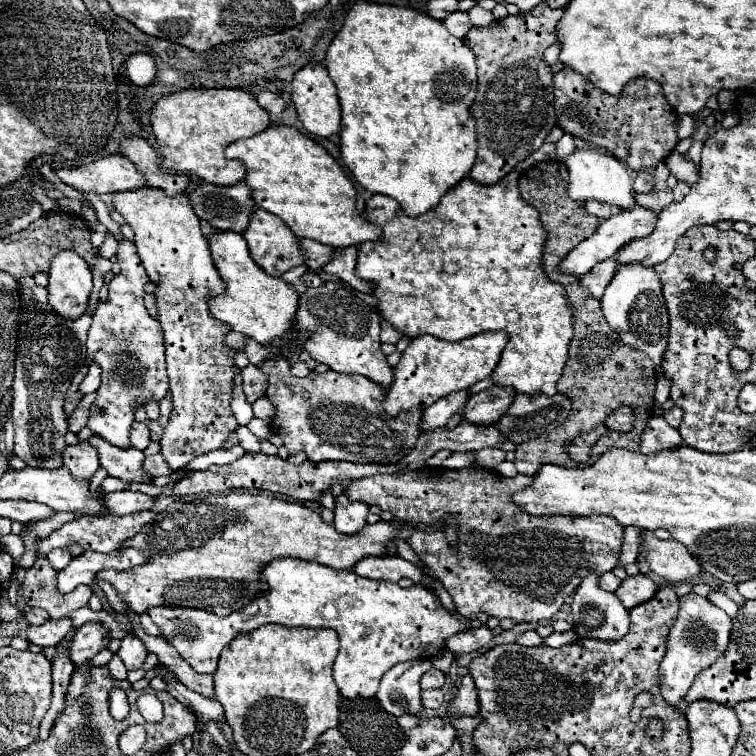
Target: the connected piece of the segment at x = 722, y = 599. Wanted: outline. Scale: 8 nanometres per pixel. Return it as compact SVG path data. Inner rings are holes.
M713 591L711 595L709 595L709 601L713 603L713 605L717 605L717 607L721 607L725 613L729 613L731 617L735 617L737 615L737 611L741 609L741 605L737 605L735 601L731 601L727 595L723 595L723 593L717 593L717 591Z

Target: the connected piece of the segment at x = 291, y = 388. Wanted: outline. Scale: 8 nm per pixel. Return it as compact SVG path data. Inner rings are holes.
M285 355L269 357L265 359L259 369L269 381L267 397L275 407L275 417L271 419L273 431L283 439L283 445L289 449L291 455L305 451L311 461L359 461L359 463L397 463L401 461L415 445L419 437L419 421L421 421L421 409L411 409L403 413L401 417L389 417L383 411L381 399L383 389L381 385L369 381L361 375L347 375L347 373L333 373L331 369L325 373L311 373L303 379L297 379L289 373L289 359Z

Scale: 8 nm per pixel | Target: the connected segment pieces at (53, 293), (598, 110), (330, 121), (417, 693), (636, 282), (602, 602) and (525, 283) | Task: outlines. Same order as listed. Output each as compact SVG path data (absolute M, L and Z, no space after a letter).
M61 251L51 261L49 269L49 303L67 319L77 319L87 311L89 295L93 289L91 269L73 251Z
M565 67L553 79L555 109L559 109L557 125L603 153L623 161L629 169L655 169L675 149L677 113L663 97L661 85L651 79L633 79L619 97L603 93L581 73Z
M305 65L303 69L299 69L291 81L291 89L293 89L293 93L291 93L293 105L299 113L303 127L309 133L319 135L319 137L329 137L329 135L339 133L341 107L339 107L339 99L337 99L337 89L323 65Z
M415 659L405 661L395 667L391 667L379 685L377 699L381 707L391 715L403 715L413 713L419 715L421 711L421 687L419 679L425 671L431 669L429 659Z
M623 265L617 269L609 285L605 287L603 299L601 299L601 309L605 315L605 321L609 327L625 337L625 345L643 351L649 355L653 365L659 369L663 353L667 349L667 329L669 329L669 319L667 319L667 307L663 303L661 295L661 283L659 277L655 275L653 267L641 267L641 265Z
M589 575L581 581L573 595L573 627L581 639L599 639L599 641L619 641L629 631L629 611L619 603L613 593L607 593L599 587L599 575Z
M511 171L509 175L505 175L499 183L495 185L479 185L475 183L473 179L465 177L463 181L459 181L455 185L455 189L449 189L441 203L431 209L429 213L425 215L419 215L419 217L409 217L401 211L399 203L391 197L385 197L385 195L373 195L367 203L365 203L365 213L367 213L367 221L373 223L373 225L379 225L383 229L383 235L379 241L373 241L373 243L363 243L359 247L359 255L357 255L357 265L355 265L355 273L359 279L367 281L373 285L371 293L375 299L377 299L377 313L391 323L391 327L395 327L399 333L407 335L407 337L419 337L419 335L433 335L437 339L443 339L443 341L459 341L459 339L467 339L471 335L477 335L481 331L495 331L495 329L503 329L507 331L509 335L509 343L503 351L503 359L499 361L499 367L491 373L491 379L493 379L493 385L495 387L509 387L517 393L525 393L525 395L531 395L531 397L537 397L541 393L549 393L549 397L555 391L555 383L557 379L561 377L563 373L563 367L567 363L567 349L569 349L569 341L573 337L573 327L571 327L571 309L569 309L569 303L565 299L565 293L563 293L563 287L549 281L541 269L541 255L543 255L543 243L547 239L547 233L539 221L539 211L529 207L521 195L519 195L519 187L517 187L517 179L519 179L519 173Z

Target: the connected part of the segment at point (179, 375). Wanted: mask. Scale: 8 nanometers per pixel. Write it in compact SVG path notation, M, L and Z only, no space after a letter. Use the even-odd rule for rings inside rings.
M141 187L139 191L115 193L113 207L135 231L135 245L145 271L159 285L155 295L159 323L165 331L169 391L173 399L173 411L159 445L167 465L177 471L197 455L225 447L223 441L237 427L229 407L235 365L233 349L223 343L229 325L211 317L205 299L223 293L225 285L213 265L199 217L185 193L169 197L163 189Z

